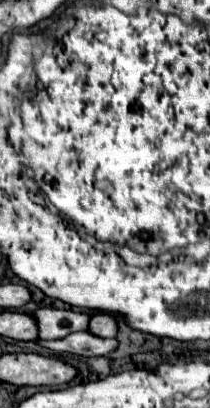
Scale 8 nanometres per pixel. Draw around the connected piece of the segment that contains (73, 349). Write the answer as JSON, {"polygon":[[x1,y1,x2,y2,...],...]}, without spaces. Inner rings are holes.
{"polygon":[[79,331,73,335,67,335,57,341,43,341,37,339,37,345,51,349,55,353,69,353,69,355,83,355,83,357,101,357,111,353,117,347,115,339,101,339,87,331]]}

